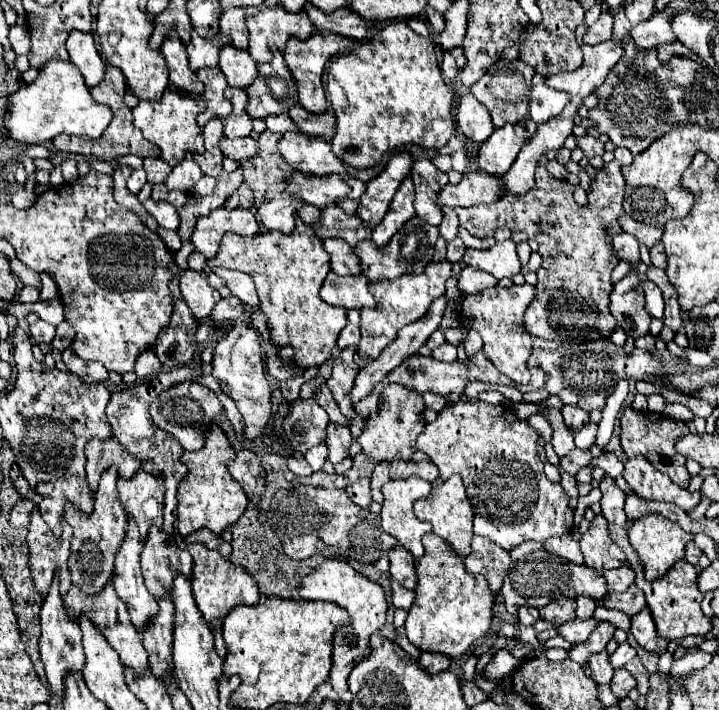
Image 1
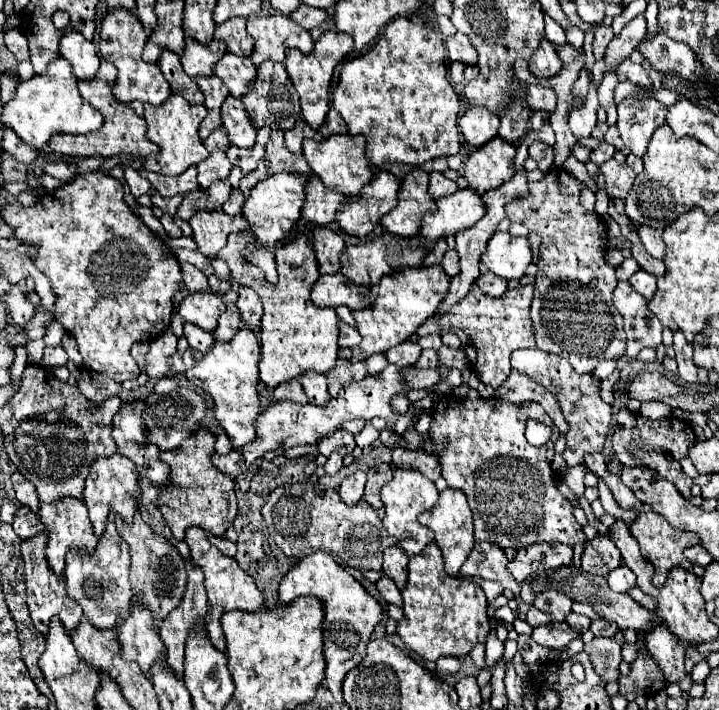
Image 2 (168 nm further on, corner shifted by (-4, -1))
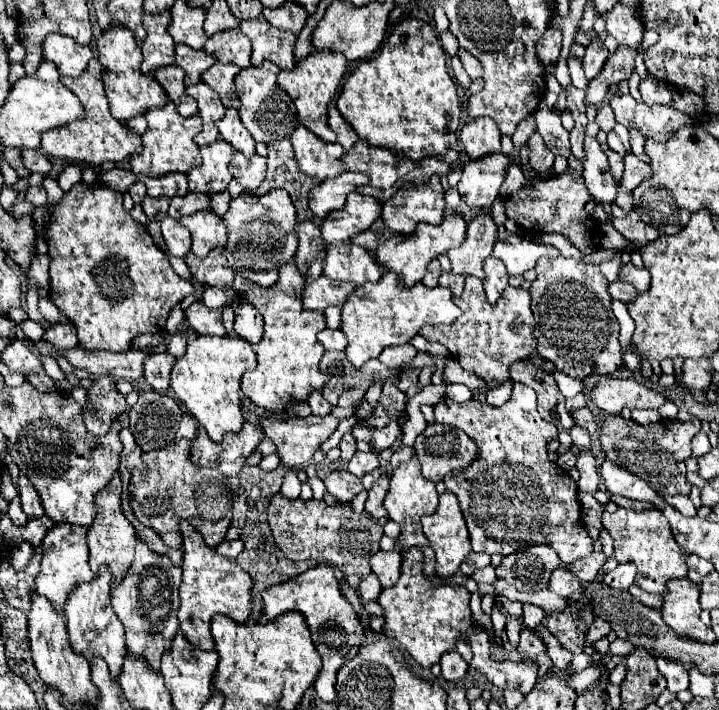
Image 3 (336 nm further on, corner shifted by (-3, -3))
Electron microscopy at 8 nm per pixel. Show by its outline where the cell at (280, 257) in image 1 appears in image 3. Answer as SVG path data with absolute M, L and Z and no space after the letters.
M216 248L212 250L204 260L200 260L198 256L194 256L190 252L190 256L186 258L186 264L192 272L192 276L202 282L202 284L210 284L210 286L218 286L218 288L234 288L244 300L248 300L250 304L254 304L260 314L264 316L264 336L262 340L254 346L254 352L258 356L258 366L256 370L252 372L246 372L242 376L242 392L258 406L270 410L270 412L282 412L292 400L306 400L308 394L314 390L314 388L322 388L326 382L328 382L328 376L320 372L320 360L324 356L324 346L318 342L318 332L326 328L326 318L322 311L307 310L302 306L302 288L304 288L304 278L302 274L298 272L296 264L282 264L280 266L280 276L278 276L278 282L272 286L272 288L262 288L246 278L242 278L238 272L234 272L234 268L228 266L226 262L226 250L224 248Z

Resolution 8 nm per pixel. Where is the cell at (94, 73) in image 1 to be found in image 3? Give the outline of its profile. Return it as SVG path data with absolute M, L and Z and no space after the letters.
M52 34L44 42L44 56L58 66L58 72L62 76L76 78L92 60L92 50L90 46L80 46L70 36Z

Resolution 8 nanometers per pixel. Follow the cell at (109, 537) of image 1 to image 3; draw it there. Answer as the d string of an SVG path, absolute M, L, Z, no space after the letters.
M102 566L100 572L90 582L76 584L76 588L72 588L64 604L64 616L74 652L84 654L88 660L92 660L94 656L102 656L110 666L112 678L118 678L126 656L126 642L124 642L124 626L110 604L110 576L112 576L110 568Z

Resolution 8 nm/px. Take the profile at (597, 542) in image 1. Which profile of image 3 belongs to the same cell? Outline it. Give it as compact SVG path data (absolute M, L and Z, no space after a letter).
M594 550L592 554L588 554L588 556L584 556L584 558L576 560L576 562L572 562L572 564L568 566L568 570L570 570L574 576L578 576L582 582L592 582L592 580L596 578L596 574L600 572L600 568L604 566L604 562L606 562L606 554Z

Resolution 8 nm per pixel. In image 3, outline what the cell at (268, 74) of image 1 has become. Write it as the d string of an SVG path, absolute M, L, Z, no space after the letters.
M264 60L260 66L250 66L250 68L240 70L234 80L240 102L242 102L240 118L244 120L244 126L248 128L248 132L252 132L252 138L256 142L270 144L270 142L288 138L294 132L294 128L298 126L296 110L292 110L294 108L292 98L286 96L286 92L276 82L278 72L280 72L280 68L276 64L272 64L270 60Z

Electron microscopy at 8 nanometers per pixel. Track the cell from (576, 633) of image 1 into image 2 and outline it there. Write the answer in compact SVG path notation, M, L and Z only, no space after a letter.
M551 622L545 626L537 626L533 628L531 638L547 648L565 648L569 644L569 640L575 638L575 630L571 630L565 622Z

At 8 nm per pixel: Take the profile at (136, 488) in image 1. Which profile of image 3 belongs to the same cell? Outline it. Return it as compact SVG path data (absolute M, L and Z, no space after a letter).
M142 538L136 540L136 556L124 578L112 582L112 608L126 628L126 644L132 656L144 656L152 668L160 668L160 656L172 636L178 632L178 586L182 582L182 568L172 564L164 554L154 552Z

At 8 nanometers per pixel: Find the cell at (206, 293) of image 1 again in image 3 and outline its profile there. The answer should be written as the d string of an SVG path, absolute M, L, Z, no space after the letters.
M198 300L186 310L186 318L188 318L190 326L204 336L226 336L226 330L222 326L222 310L220 308L212 310L202 300Z

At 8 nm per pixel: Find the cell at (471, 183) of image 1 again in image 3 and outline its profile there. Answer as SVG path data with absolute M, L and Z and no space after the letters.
M452 212L452 214L444 216L444 220L440 224L436 224L436 226L434 224L418 224L418 228L410 236L406 236L404 240L398 240L398 236L396 236L396 238L390 238L390 240L382 242L376 248L374 256L388 270L392 270L396 274L402 274L402 282L406 286L412 286L412 284L416 284L416 282L420 282L424 278L426 266L428 266L428 262L432 258L438 258L440 254L446 254L450 248L458 248L458 246L464 244L466 230L468 230L466 220L460 214Z

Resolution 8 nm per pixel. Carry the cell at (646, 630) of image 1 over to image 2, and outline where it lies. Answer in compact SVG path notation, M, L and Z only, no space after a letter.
M657 626L657 630L647 634L647 648L653 658L659 662L665 680L679 684L683 692L693 686L691 676L685 670L685 650L689 644L675 638L665 626Z

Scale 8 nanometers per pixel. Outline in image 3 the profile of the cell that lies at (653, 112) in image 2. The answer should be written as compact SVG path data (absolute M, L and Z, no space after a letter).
M632 126L632 128L628 128L628 130L630 130L630 144L632 144L632 152L634 152L642 162L648 162L648 156L644 154L644 142L646 142L646 138L642 136L640 128L638 128L638 126Z

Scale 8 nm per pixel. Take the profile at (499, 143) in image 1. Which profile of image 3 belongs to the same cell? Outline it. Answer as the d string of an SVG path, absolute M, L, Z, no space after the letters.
M492 152L480 160L472 160L464 166L458 182L458 192L470 208L490 208L496 200L500 186L506 178L510 156Z

